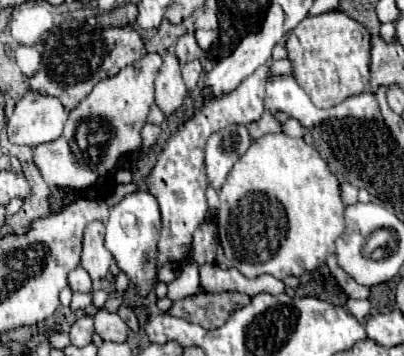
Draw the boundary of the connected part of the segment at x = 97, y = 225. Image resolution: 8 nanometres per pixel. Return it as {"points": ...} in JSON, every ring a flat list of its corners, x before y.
{"points":[[91,222,85,228,83,238,83,254,81,254,81,268,85,268,91,276,91,280,101,280,109,272,113,256,105,248,105,226,101,222]]}

